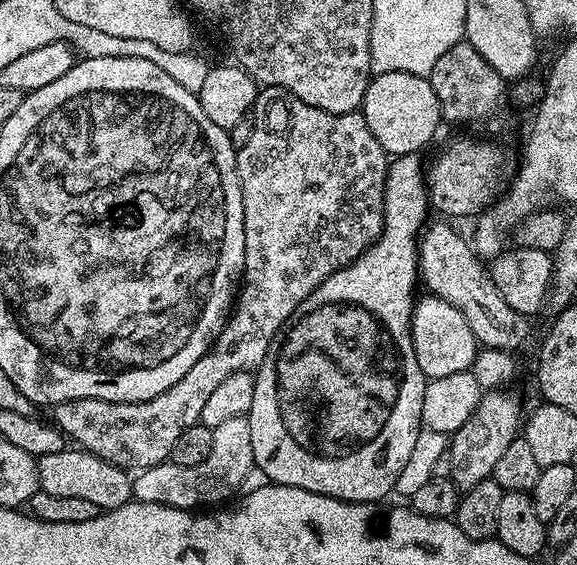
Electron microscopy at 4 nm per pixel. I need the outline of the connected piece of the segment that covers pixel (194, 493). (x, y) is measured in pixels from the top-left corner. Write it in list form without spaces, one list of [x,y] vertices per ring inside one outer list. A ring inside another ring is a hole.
[[[247,417],[226,419],[213,429],[212,437],[214,443],[210,448],[210,457],[198,466],[178,466],[167,460],[139,471],[132,481],[133,497],[138,502],[154,502],[191,511],[201,509],[206,504],[219,505],[216,503],[228,499],[234,492],[237,493],[246,473],[255,467]]]

